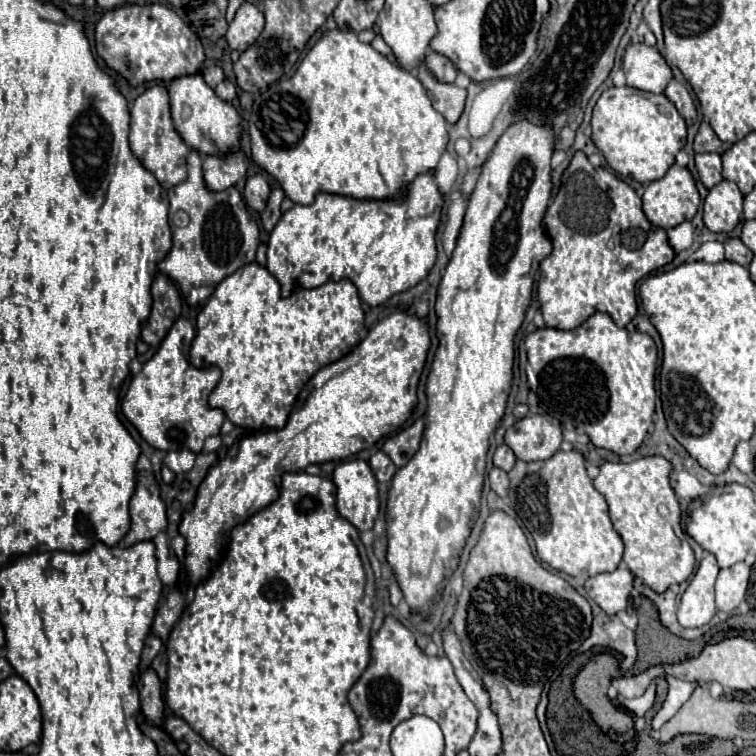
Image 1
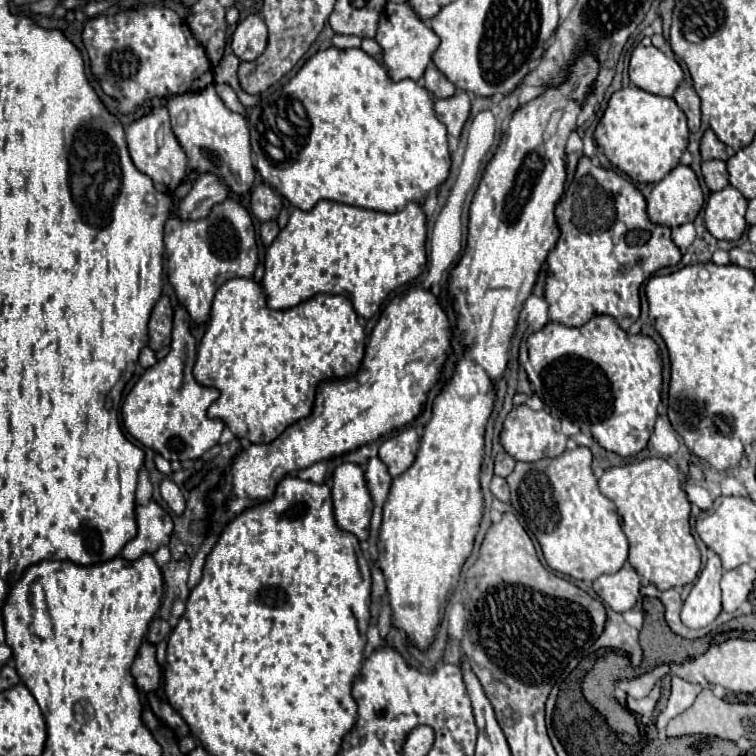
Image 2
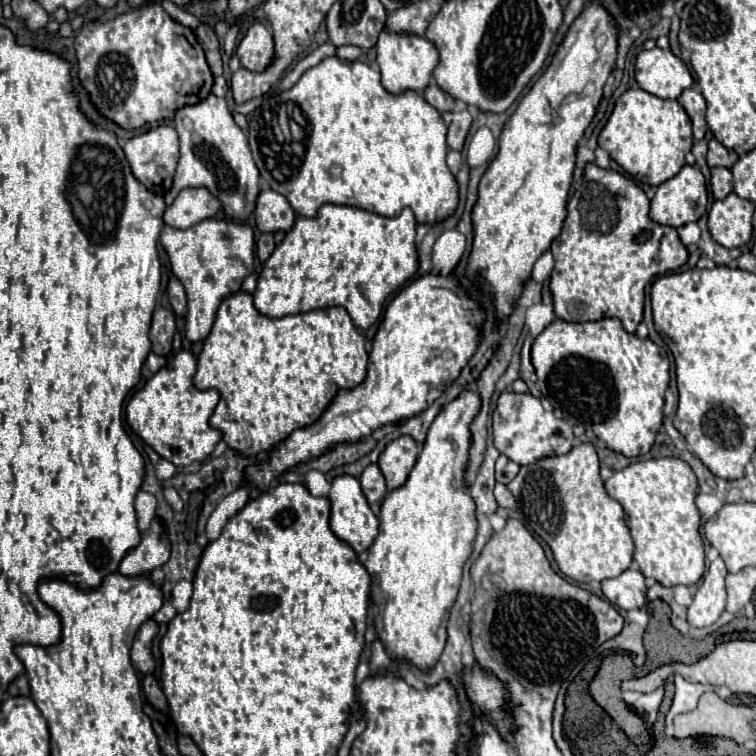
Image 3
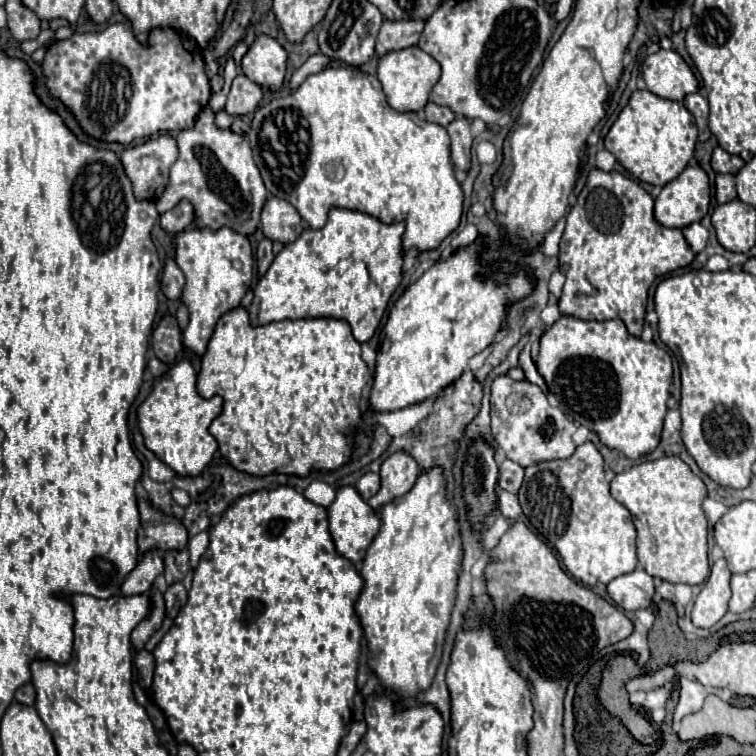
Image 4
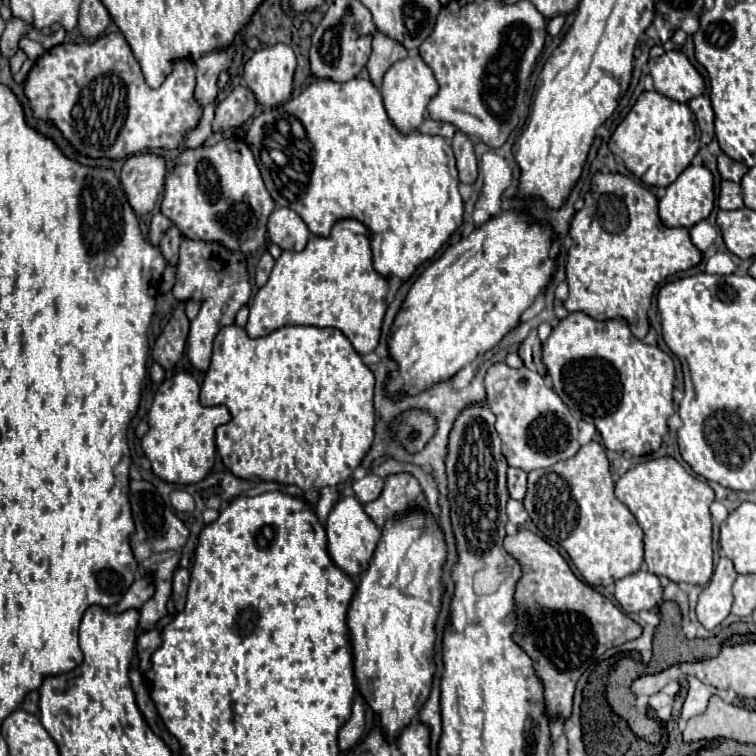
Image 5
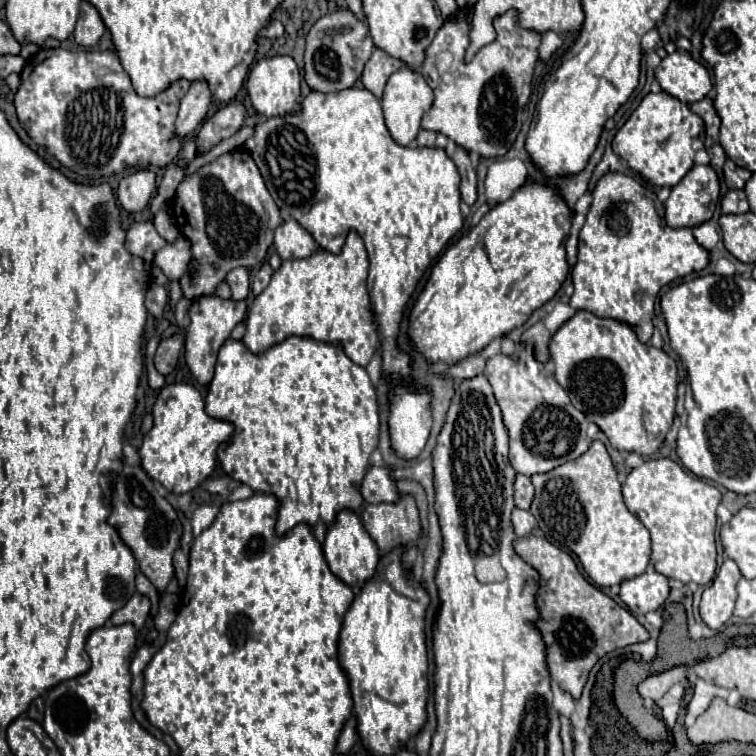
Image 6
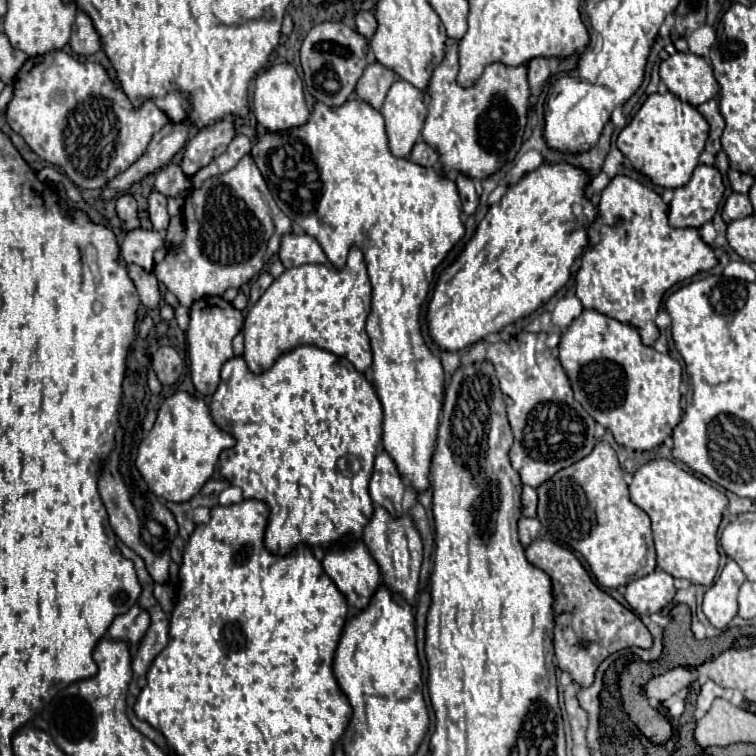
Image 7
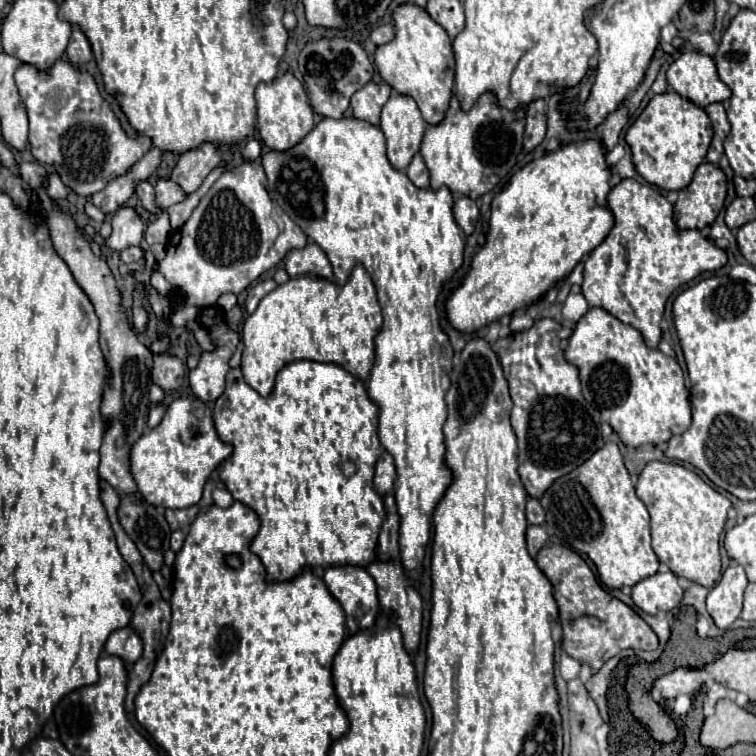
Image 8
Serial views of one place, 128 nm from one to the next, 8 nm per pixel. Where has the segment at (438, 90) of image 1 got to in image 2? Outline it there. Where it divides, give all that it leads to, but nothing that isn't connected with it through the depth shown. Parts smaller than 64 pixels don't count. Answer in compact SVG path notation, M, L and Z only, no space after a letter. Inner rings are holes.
M458 92L448 100L436 100L434 110L440 122L446 124L446 130L450 136L460 138L462 126L466 124L470 116L470 96L466 92Z

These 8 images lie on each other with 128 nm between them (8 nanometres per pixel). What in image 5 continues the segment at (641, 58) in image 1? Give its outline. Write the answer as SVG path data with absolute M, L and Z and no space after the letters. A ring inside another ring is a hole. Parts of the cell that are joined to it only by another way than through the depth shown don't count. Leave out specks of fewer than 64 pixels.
M680 50L664 52L660 58L650 58L648 66L650 76L654 78L654 88L676 102L686 104L692 98L702 96L706 90L702 74Z

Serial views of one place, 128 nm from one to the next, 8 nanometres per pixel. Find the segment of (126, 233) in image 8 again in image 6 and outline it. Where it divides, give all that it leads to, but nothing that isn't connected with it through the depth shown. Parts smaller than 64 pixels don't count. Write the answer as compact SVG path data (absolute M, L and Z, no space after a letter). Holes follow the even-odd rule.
M148 170L130 174L120 182L118 202L126 212L140 212L148 206L150 196L154 194L154 174Z

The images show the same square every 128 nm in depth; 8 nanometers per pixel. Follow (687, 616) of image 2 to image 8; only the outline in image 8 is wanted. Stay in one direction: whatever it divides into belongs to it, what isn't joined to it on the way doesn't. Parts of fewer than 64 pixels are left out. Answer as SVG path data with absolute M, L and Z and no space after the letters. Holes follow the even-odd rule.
M732 562L722 574L720 582L708 592L706 608L720 630L728 630L732 622L740 616L742 600L744 600L742 596L746 586L748 586L748 578L744 568Z

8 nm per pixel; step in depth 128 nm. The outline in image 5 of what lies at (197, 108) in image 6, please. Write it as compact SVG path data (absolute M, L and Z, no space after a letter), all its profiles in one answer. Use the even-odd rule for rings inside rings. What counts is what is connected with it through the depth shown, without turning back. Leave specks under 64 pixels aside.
M216 50L216 52L210 52L196 62L194 100L202 108L216 100L216 96L218 96L218 88L216 88L218 74L230 66L232 54L234 54L232 50Z

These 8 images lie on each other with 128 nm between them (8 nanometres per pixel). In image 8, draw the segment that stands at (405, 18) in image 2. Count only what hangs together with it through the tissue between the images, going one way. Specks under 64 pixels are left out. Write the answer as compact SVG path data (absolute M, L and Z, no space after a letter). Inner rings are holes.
M392 94L382 108L380 130L386 136L388 160L396 170L406 170L412 156L420 152L420 140L426 132L426 122L410 96Z

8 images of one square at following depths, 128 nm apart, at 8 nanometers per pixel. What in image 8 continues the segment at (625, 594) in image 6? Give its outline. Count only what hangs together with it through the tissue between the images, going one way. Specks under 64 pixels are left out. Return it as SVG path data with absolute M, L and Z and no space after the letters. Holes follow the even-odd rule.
M670 570L656 572L632 588L634 604L646 614L670 612L682 602L682 598L684 590L678 584L678 576Z

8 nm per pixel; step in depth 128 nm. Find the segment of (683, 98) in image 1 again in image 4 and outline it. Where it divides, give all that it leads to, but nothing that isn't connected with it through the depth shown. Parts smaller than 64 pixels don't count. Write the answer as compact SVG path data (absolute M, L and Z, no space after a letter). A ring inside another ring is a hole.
M696 92L696 94L688 94L686 100L684 100L686 108L692 112L694 120L696 120L696 126L698 126L698 140L700 142L706 142L710 138L710 128L708 128L708 100Z

